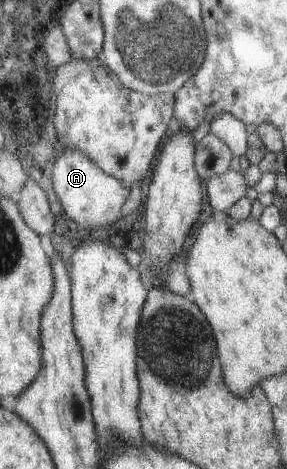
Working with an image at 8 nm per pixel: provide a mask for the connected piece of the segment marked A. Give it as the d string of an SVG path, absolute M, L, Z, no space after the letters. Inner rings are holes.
M62 150L53 168L53 188L67 216L85 228L105 228L119 220L129 190L121 179L107 174L83 151Z

